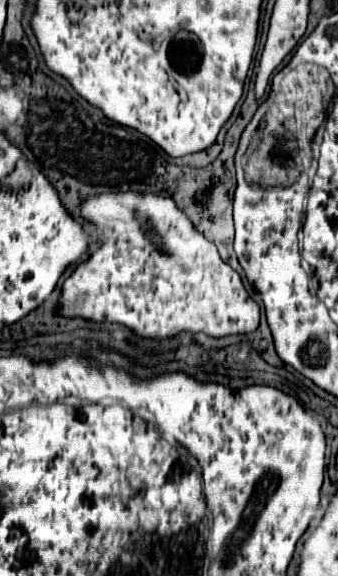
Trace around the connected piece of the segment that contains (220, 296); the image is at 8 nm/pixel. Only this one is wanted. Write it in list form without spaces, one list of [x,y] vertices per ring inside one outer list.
[[[133,192],[89,196],[81,206],[80,218],[83,222],[88,221],[96,227],[92,229],[93,231],[89,231],[90,237],[94,238],[96,245],[93,245],[94,248],[90,247],[89,259],[83,264],[79,264],[75,268],[75,272],[63,282],[63,296],[59,300],[59,314],[67,316],[67,318],[81,316],[81,318],[89,318],[95,322],[121,322],[127,328],[133,328],[137,334],[141,334],[145,338],[157,338],[157,340],[171,338],[183,330],[187,330],[187,332],[203,330],[205,334],[215,336],[215,338],[231,336],[231,334],[249,334],[249,332],[257,330],[257,326],[259,326],[259,304],[255,300],[251,300],[251,296],[247,294],[247,290],[241,282],[241,276],[227,262],[221,260],[215,244],[211,244],[207,238],[203,238],[201,232],[197,232],[197,230],[193,230],[193,226],[189,226],[189,218],[185,218],[185,214],[181,210],[177,210],[177,206],[171,198],[163,198],[163,196],[155,196],[155,194],[143,196],[143,194],[133,194]]]

